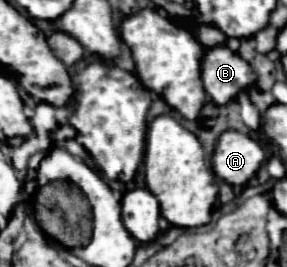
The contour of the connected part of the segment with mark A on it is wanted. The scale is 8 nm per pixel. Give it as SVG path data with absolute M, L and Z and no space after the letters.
M225 131L213 153L213 173L233 187L243 187L251 181L265 163L263 149L239 131Z

